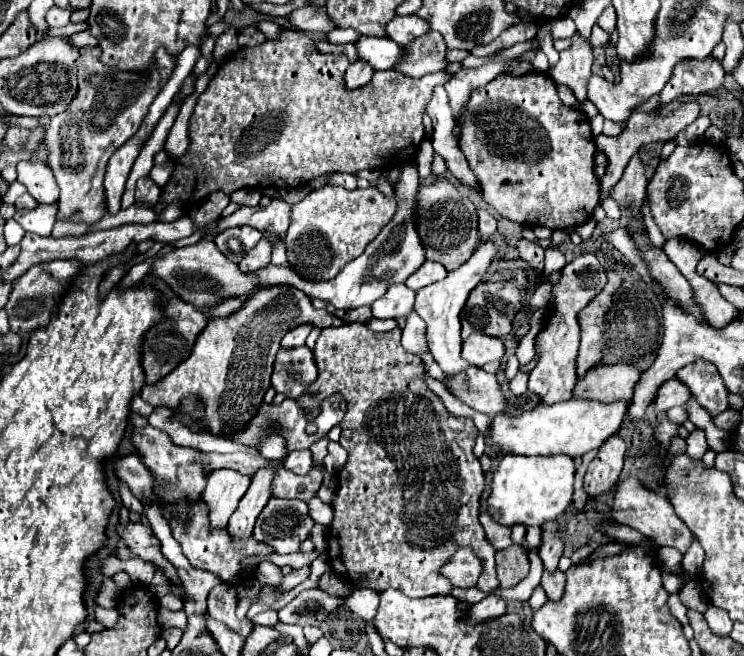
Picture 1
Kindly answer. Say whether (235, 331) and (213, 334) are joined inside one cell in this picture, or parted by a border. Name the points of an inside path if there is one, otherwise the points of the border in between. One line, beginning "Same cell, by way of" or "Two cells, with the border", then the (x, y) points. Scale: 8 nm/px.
Same cell, by way of (224, 335)

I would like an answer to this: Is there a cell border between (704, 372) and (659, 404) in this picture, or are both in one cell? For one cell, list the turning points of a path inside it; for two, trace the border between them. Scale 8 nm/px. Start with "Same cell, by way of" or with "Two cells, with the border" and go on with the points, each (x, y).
Two cells, with the border (675, 378), (678, 381), (681, 381), (684, 385), (686, 385), (686, 387), (690, 390), (691, 396)

